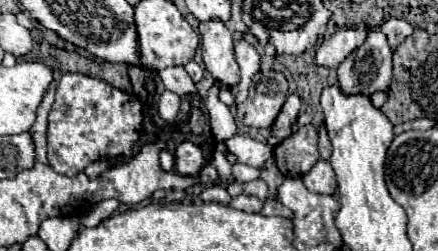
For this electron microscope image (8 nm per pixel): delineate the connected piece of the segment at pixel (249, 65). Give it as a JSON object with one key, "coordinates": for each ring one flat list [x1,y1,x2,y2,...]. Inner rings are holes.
{"coordinates":[[239,40,235,44,235,56,237,56,237,64,241,68,241,82,237,86,237,94,235,94,235,102,241,104,247,98,247,90,251,86,251,78,259,72,259,52,249,44,249,40]]}

